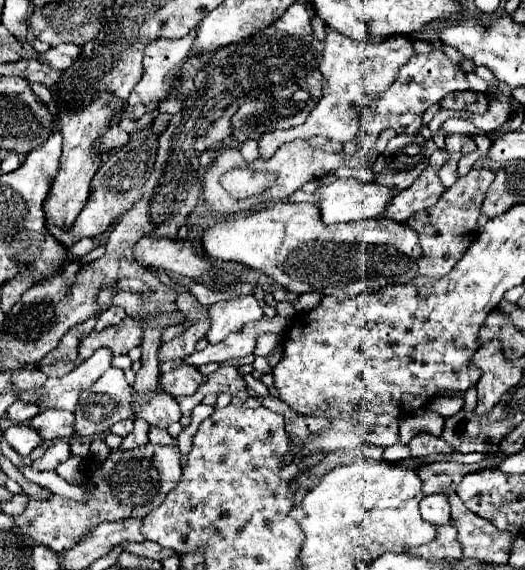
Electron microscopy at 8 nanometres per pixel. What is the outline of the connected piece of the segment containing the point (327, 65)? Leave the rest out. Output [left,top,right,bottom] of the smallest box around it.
[259,29,415,159]

